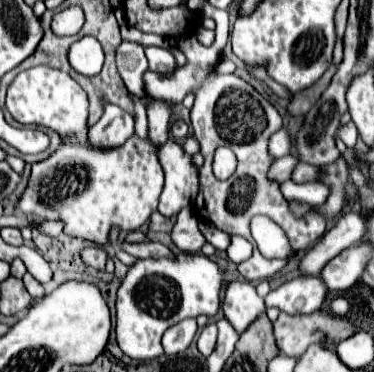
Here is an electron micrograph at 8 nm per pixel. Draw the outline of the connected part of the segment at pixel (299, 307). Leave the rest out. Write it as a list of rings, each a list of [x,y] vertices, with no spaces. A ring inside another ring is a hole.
[[[296,277],[270,291],[264,303],[266,307],[278,307],[288,315],[308,315],[320,309],[326,291],[320,277]]]

